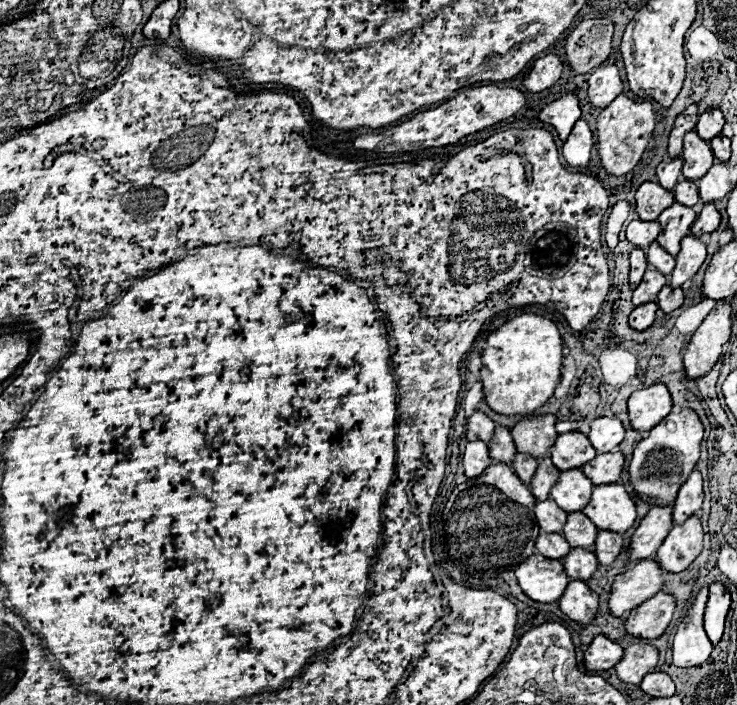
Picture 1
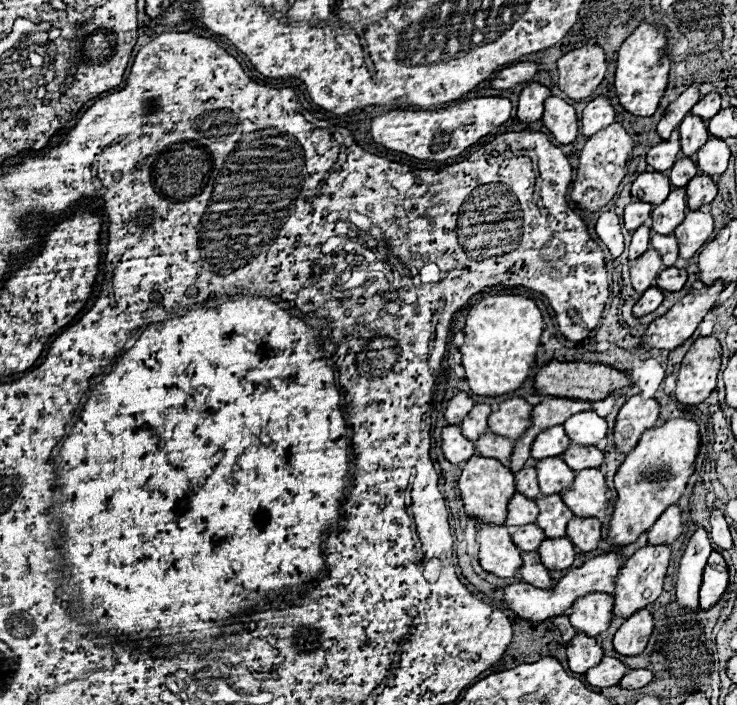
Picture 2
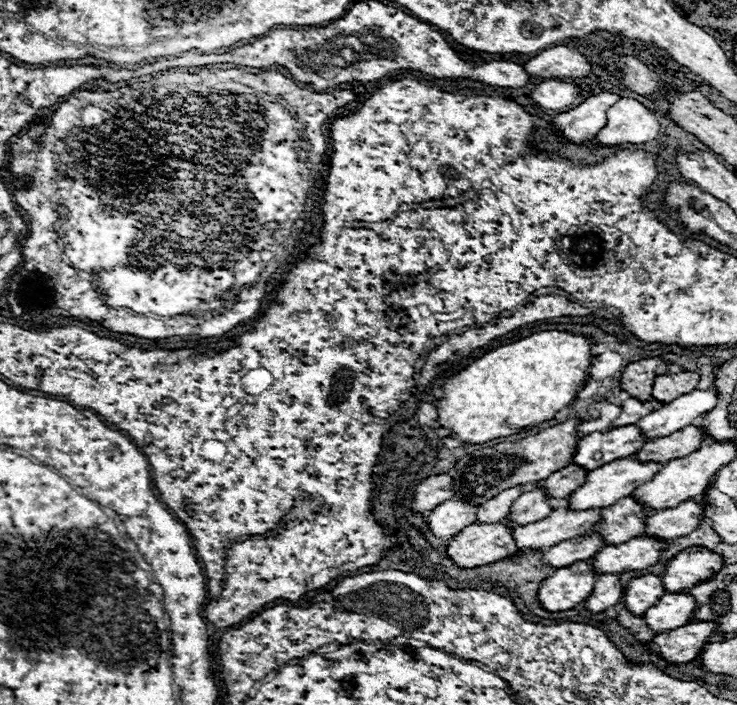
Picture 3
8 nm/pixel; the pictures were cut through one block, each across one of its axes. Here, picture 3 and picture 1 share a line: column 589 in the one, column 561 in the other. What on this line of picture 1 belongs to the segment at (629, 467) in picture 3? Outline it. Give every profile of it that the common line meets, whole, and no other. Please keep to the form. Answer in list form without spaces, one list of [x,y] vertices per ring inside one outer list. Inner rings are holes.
[[[578,468],[560,472],[560,480],[550,492],[550,498],[566,512],[580,512],[590,502],[592,494],[592,480],[586,478]]]

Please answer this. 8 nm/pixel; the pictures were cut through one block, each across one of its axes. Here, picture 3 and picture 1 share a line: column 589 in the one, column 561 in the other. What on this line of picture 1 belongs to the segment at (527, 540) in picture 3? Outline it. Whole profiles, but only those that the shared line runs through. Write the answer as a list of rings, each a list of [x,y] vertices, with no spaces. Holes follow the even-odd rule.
[[[552,498],[544,500],[544,502],[538,502],[536,508],[536,520],[538,520],[538,526],[544,530],[544,532],[556,532],[560,534],[560,530],[564,530],[564,522],[566,522],[566,512],[560,510]]]

